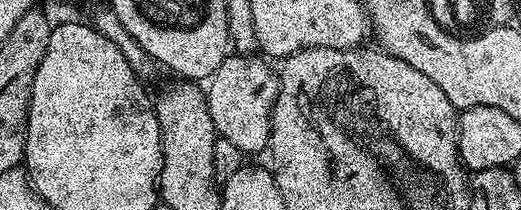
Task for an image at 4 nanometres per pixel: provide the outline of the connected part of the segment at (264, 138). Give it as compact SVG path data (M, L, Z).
M229 53L206 83L208 108L217 136L238 145L245 153L263 152L272 135L272 110L280 81L277 72L273 68L271 71L263 61L260 57Z

